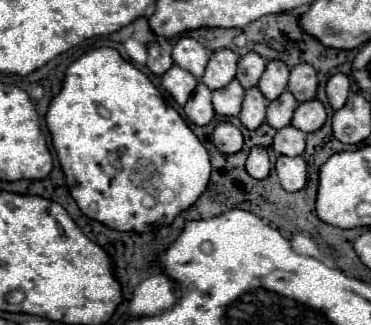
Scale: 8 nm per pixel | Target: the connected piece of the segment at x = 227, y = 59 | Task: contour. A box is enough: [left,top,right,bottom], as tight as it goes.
[202,49,240,91]

